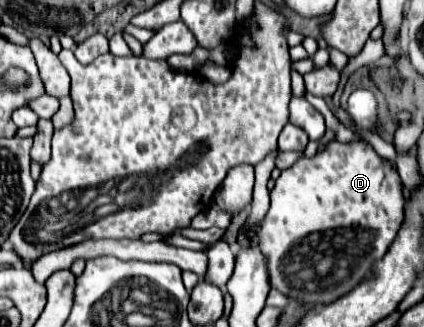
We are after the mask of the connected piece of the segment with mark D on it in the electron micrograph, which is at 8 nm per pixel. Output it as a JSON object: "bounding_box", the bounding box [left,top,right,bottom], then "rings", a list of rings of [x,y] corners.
{"bounding_box":[258,140,406,304],"rings":[[[334,140],[314,158],[300,158],[296,164],[282,170],[276,186],[270,190],[270,210],[258,234],[268,258],[270,284],[292,300],[306,304],[330,302],[330,298],[346,294],[354,282],[364,278],[372,262],[386,254],[404,222],[404,204],[406,198],[398,174],[368,144],[342,144]]]}

